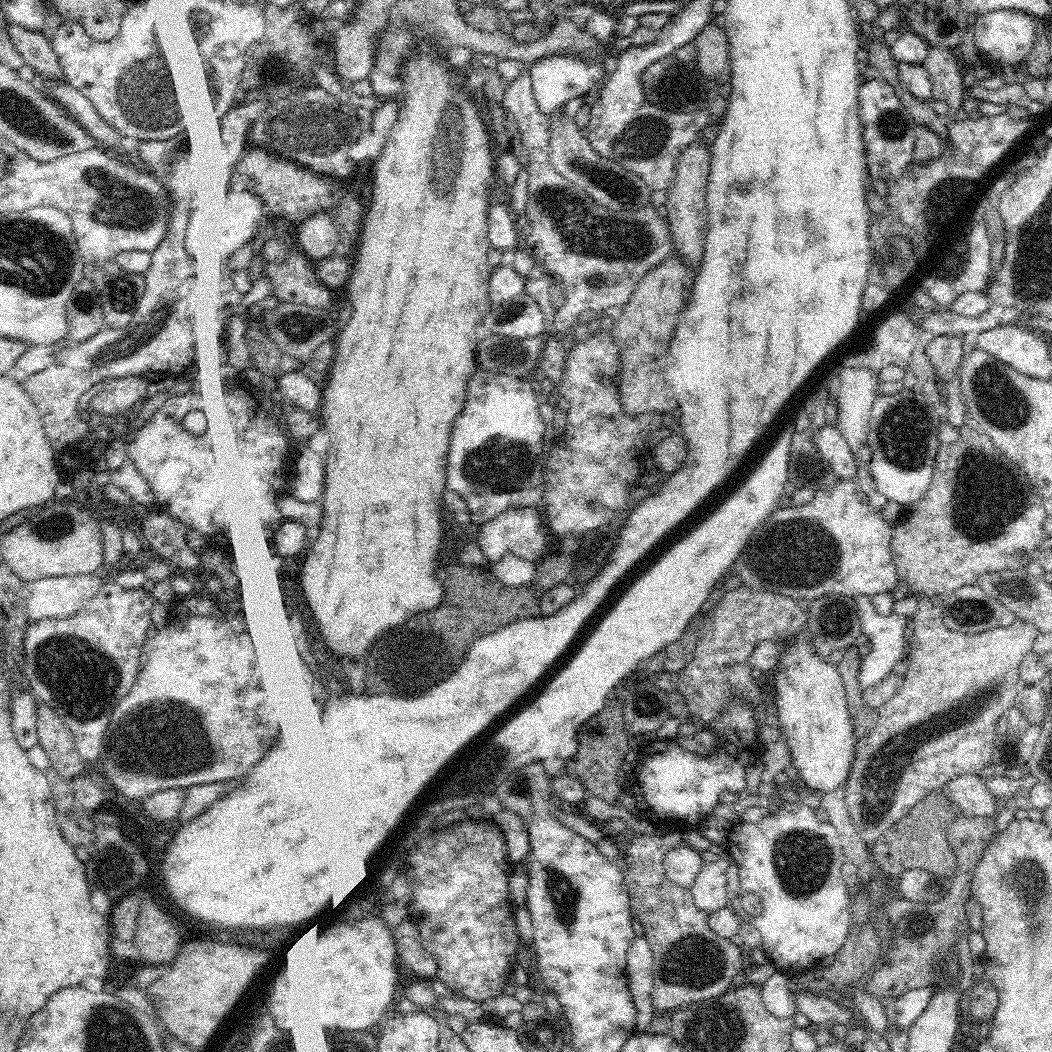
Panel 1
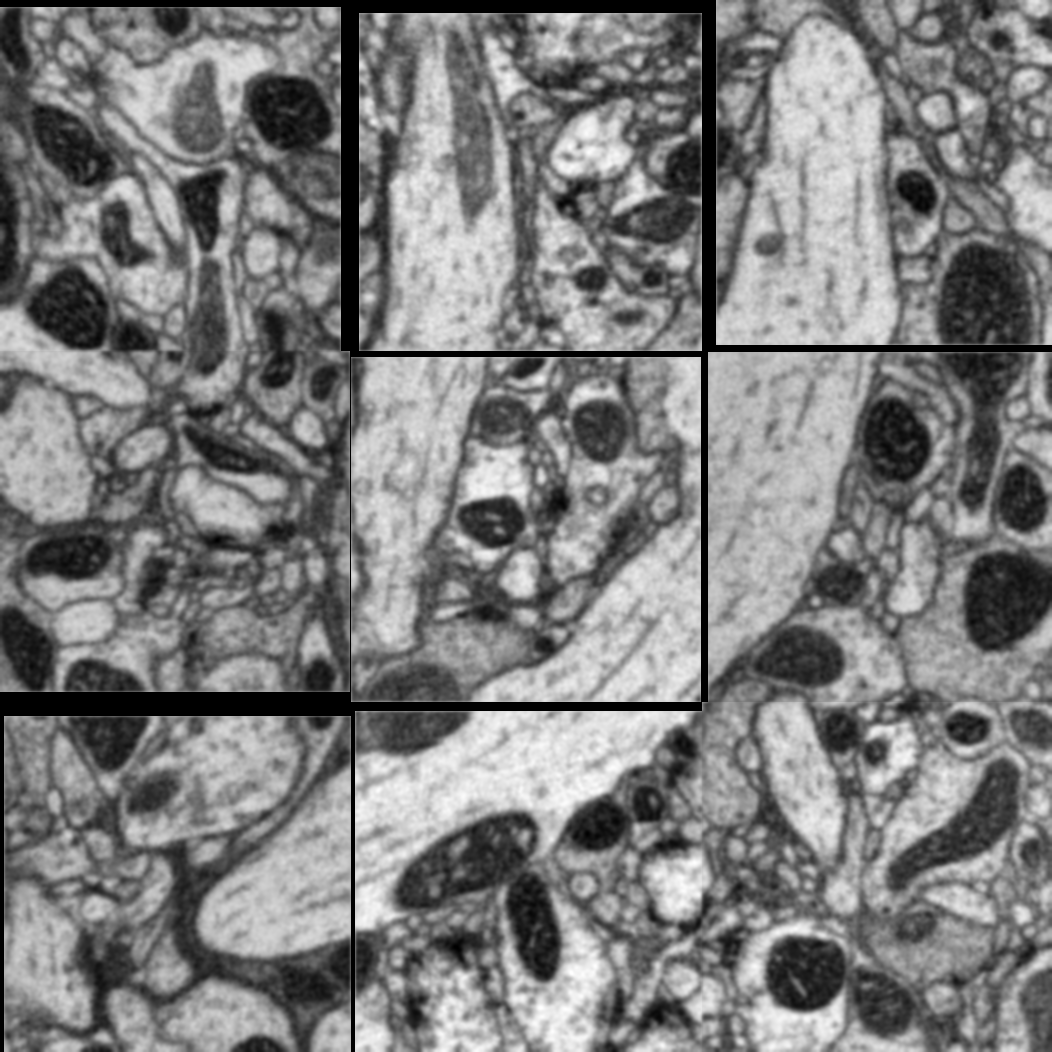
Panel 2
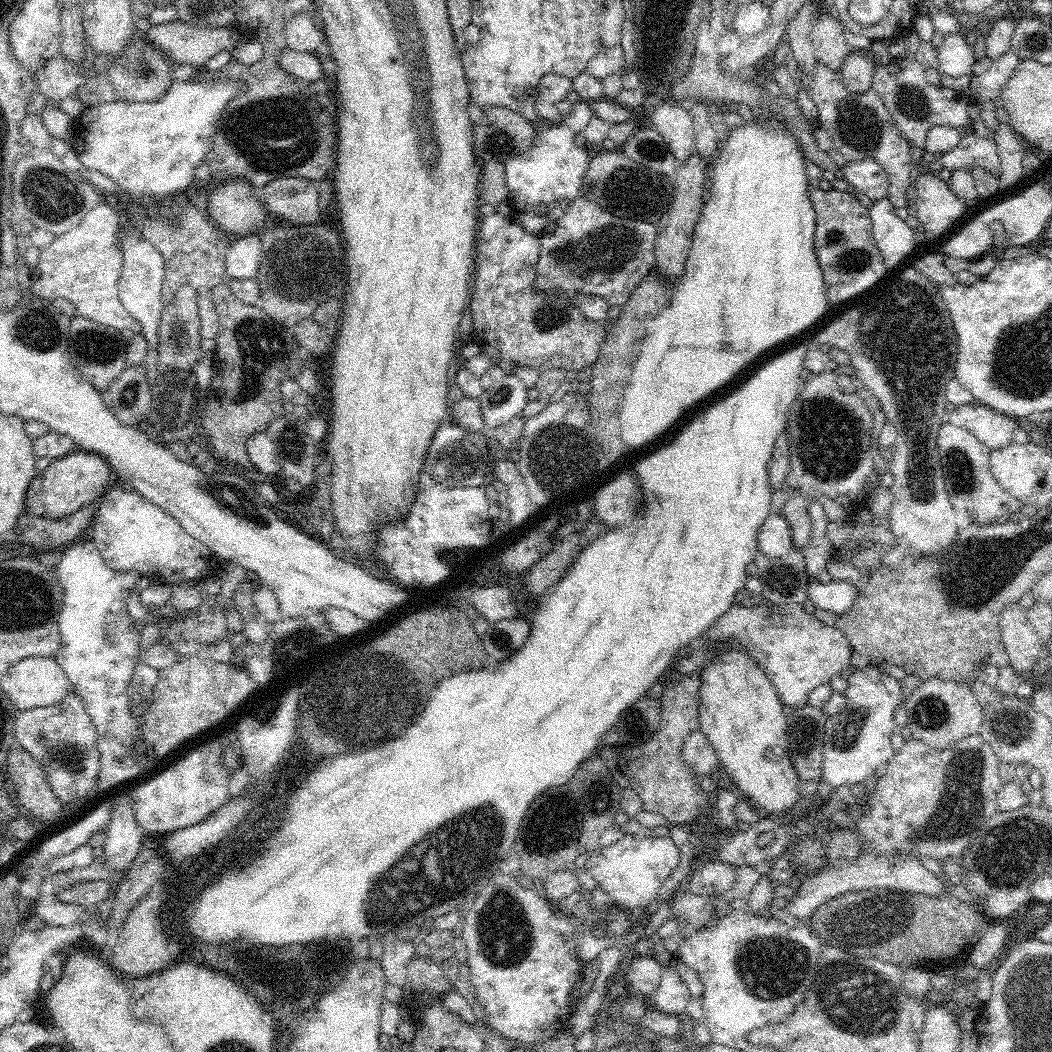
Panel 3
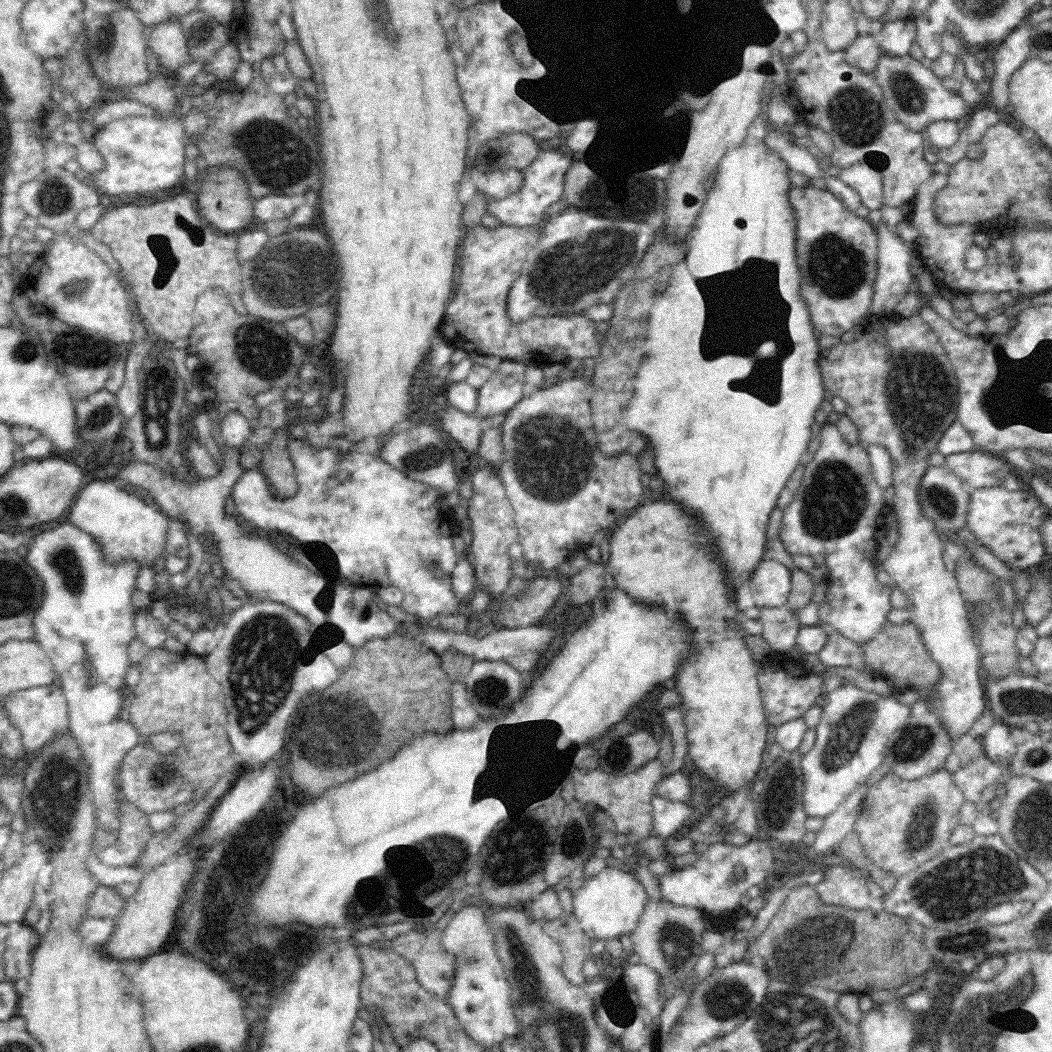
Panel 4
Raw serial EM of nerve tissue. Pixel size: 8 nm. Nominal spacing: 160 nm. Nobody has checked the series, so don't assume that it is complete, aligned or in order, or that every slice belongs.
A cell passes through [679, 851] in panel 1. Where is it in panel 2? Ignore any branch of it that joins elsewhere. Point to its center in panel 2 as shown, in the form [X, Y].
[683, 980]

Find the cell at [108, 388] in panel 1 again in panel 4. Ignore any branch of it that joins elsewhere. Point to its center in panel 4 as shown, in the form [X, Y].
[33, 492]

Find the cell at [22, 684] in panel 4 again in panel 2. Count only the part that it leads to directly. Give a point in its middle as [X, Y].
[83, 621]

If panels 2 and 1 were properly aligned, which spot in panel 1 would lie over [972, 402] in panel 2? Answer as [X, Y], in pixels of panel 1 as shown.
[929, 302]

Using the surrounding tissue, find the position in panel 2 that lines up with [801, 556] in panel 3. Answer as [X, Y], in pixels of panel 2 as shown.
[859, 573]

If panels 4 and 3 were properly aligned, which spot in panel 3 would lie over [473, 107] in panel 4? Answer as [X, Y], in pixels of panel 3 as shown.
[488, 96]

